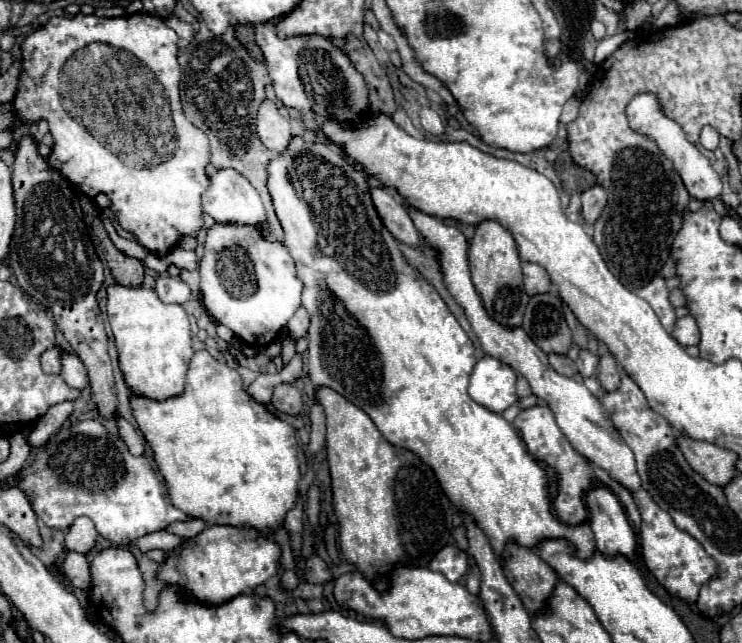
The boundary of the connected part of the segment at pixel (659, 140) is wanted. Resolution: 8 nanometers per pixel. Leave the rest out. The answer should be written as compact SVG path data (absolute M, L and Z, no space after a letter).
M655 93L635 95L631 99L631 103L627 105L627 119L629 119L629 125L635 133L639 133L639 135L643 135L643 137L647 137L647 139L651 139L659 145L661 153L673 163L675 171L681 175L681 179L683 179L687 191L691 193L691 197L697 197L697 199L705 201L705 199L717 197L721 193L721 177L711 167L707 157L697 149L697 145L687 141L687 135L681 129L681 125L663 113L661 103L659 103Z

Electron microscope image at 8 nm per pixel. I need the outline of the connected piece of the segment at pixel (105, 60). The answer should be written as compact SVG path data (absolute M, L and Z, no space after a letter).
M141 11L135 15L123 15L123 17L97 17L97 15L83 15L77 13L75 17L51 17L47 21L47 25L43 25L41 29L37 29L35 33L31 33L23 43L21 43L21 75L17 81L17 93L13 97L13 109L15 109L15 117L21 117L23 123L39 123L39 121L47 121L49 123L49 131L53 135L53 151L49 155L49 165L53 169L57 169L59 173L63 173L75 187L79 187L85 195L87 193L105 193L111 199L111 211L115 213L119 225L133 233L135 239L151 253L157 255L167 255L171 251L171 247L177 245L179 237L183 235L191 235L195 237L197 231L203 225L201 219L201 191L207 189L207 173L209 173L209 159L211 159L211 151L209 151L209 141L207 135L191 125L181 109L181 101L179 101L179 63L177 63L177 35L171 27L165 25L163 19L153 19L153 15Z

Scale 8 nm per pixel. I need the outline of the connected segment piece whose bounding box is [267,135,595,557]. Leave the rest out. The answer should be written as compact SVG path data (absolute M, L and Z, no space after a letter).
M293 135L287 149L267 163L267 187L285 233L285 247L289 247L297 277L305 285L303 307L311 315L307 337L309 377L313 385L335 389L361 407L387 441L419 453L439 477L441 489L451 503L457 509L467 509L479 521L495 553L503 549L507 537L515 537L519 545L527 547L535 547L543 539L565 537L581 557L589 557L595 551L589 525L571 527L553 517L547 471L527 453L517 431L499 413L489 411L469 397L467 385L477 363L477 357L473 361L473 341L461 329L455 315L449 313L437 289L407 263L399 243L381 223L369 195L367 173L355 167L337 147Z

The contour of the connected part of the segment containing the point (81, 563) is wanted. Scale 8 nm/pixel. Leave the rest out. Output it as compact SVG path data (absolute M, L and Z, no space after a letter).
M69 551L65 561L63 561L63 573L71 581L73 587L77 589L89 589L91 585L91 571L85 555Z

